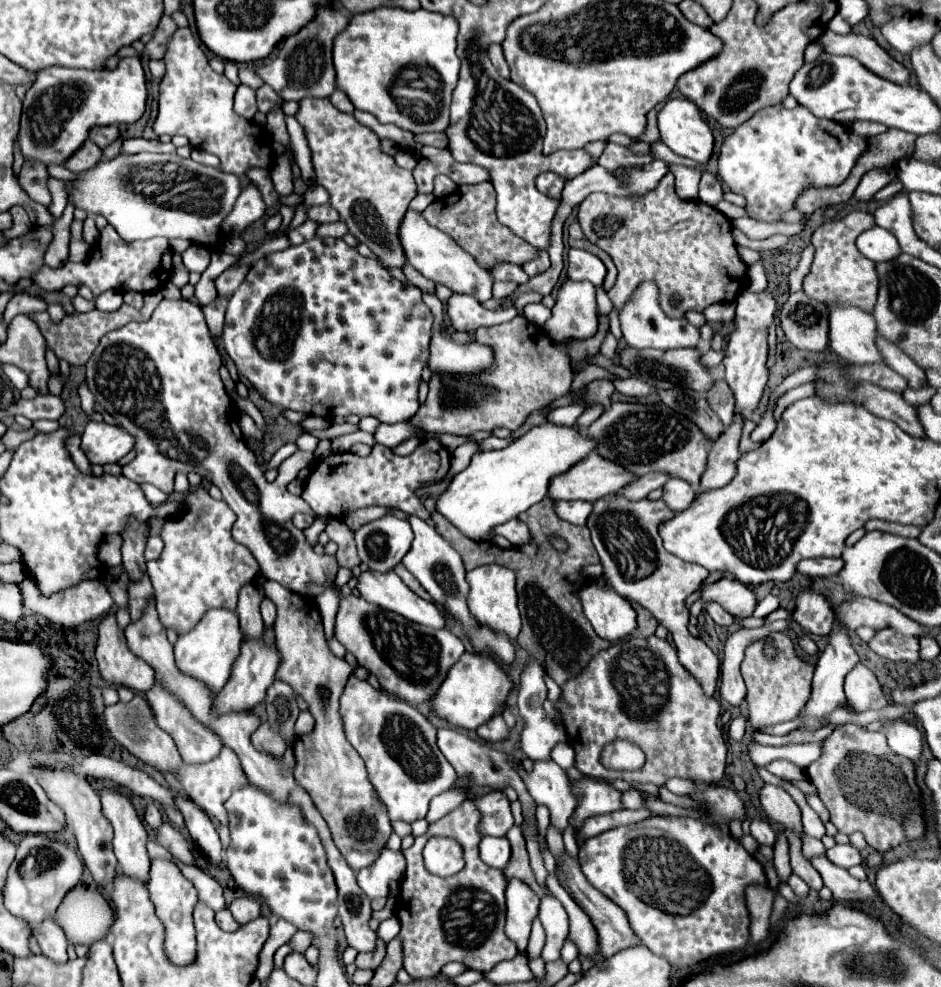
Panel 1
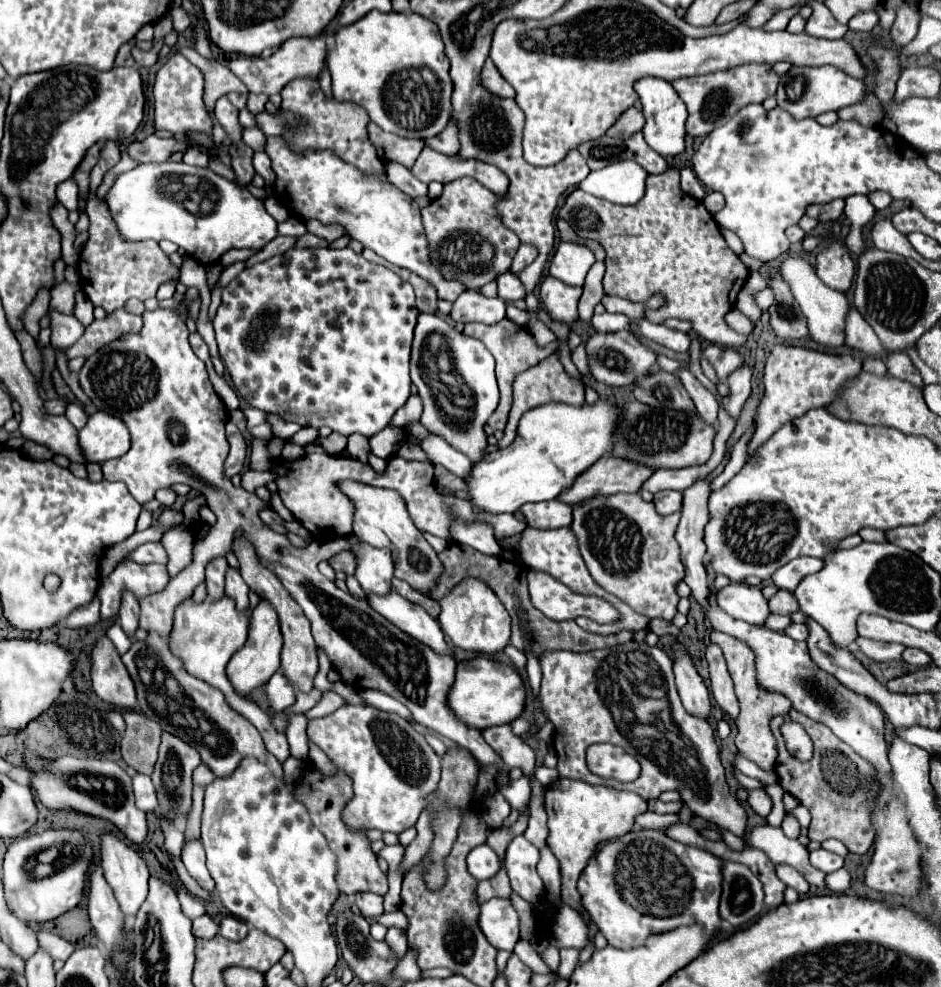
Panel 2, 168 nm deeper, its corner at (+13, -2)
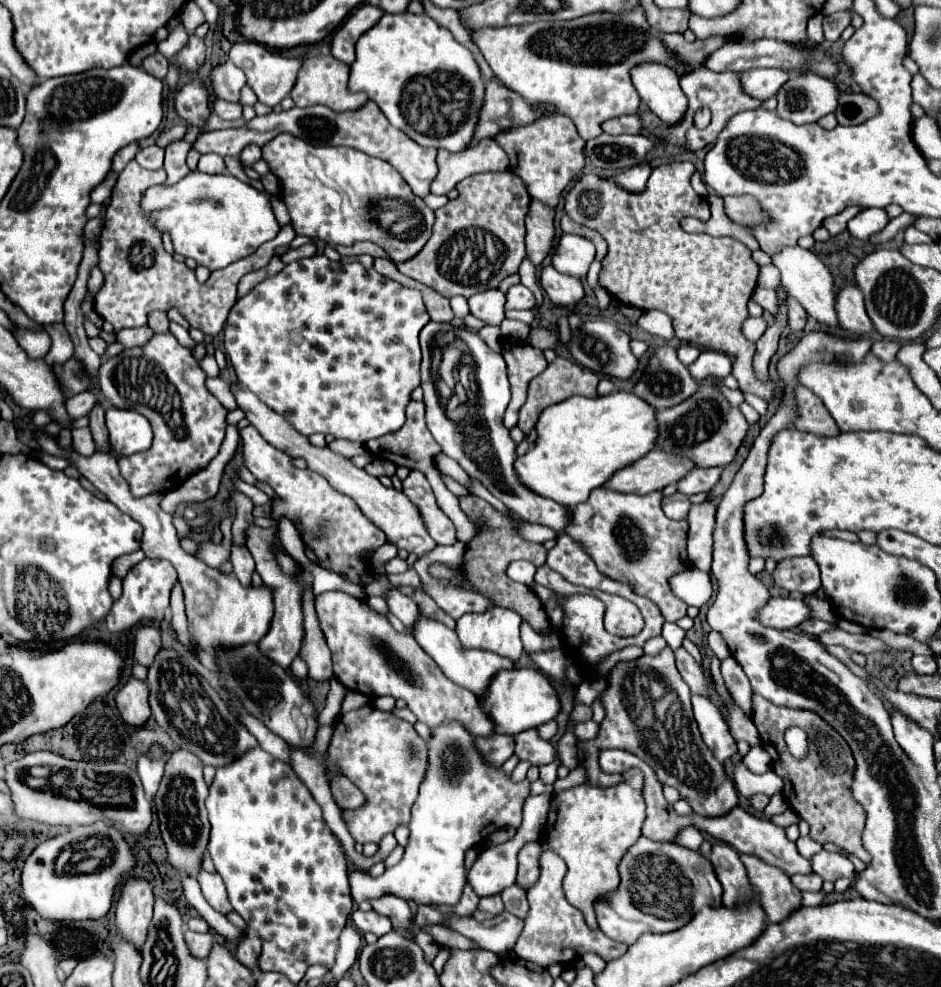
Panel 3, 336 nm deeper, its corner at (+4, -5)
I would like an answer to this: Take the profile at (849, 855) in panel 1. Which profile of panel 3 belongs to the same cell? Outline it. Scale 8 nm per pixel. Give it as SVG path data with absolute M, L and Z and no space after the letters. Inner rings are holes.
M820 851L812 857L812 869L818 873L824 881L836 881L840 877L854 877L854 865L850 859L838 853Z

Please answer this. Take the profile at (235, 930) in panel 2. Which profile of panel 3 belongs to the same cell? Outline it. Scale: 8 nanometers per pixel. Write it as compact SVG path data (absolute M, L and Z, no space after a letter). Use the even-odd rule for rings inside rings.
M242 935L240 941L238 941L238 949L236 949L236 957L240 963L248 965L252 971L258 971L256 969L256 959L260 955L260 947L262 947L262 941L260 937L256 935Z

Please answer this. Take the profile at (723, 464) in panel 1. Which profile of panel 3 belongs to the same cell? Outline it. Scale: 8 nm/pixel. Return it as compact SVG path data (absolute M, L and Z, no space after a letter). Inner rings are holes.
M780 287L778 291L778 297L780 297L780 315L776 317L774 325L768 327L764 331L764 335L756 341L756 355L754 355L754 375L758 381L768 381L768 363L770 363L770 357L776 353L778 349L778 339L780 339L780 333L782 333L782 325L786 321L786 305L784 305L784 297L786 297L786 291L784 287Z

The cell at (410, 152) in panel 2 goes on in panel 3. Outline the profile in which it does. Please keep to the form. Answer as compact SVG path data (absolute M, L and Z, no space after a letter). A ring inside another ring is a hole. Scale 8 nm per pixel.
M368 101L366 107L360 111L346 111L346 113L334 113L328 107L306 107L298 109L292 107L288 111L280 113L268 113L264 117L254 117L252 121L246 123L242 129L224 129L224 131L208 131L200 135L194 143L192 149L198 153L216 153L216 155L238 155L248 143L264 145L272 141L280 133L290 133L294 137L300 137L308 141L310 145L346 145L354 147L358 151L364 151L366 155L384 159L390 163L402 179L410 185L416 197L424 197L430 191L430 183L436 177L436 149L432 147L420 147L416 141L388 125L386 117L380 113L378 105L374 101Z

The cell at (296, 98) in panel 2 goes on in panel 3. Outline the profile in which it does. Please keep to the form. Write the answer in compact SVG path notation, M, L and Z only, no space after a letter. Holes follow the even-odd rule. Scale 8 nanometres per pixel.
M332 55L324 57L304 57L304 65L298 73L296 85L290 93L290 97L294 99L296 107L310 107L310 105L326 105L328 109L336 111L336 113L344 113L344 111L354 111L360 109L368 103L366 93L350 93L348 87L348 65L336 61Z

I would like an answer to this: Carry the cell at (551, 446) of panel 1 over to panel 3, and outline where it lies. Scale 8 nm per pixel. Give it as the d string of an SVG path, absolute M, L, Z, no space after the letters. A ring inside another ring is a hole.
M614 391L596 399L568 397L546 407L538 417L538 439L526 455L514 461L514 471L532 493L573 508L584 503L590 491L600 487L614 471L652 451L654 439L654 409L634 393Z

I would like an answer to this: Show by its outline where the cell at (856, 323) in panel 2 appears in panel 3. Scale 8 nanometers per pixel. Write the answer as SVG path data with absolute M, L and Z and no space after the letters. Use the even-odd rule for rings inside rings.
M846 283L838 291L836 313L840 317L840 325L856 337L862 337L862 335L868 335L874 331L874 325L864 309L864 297L862 297L860 289L852 283Z

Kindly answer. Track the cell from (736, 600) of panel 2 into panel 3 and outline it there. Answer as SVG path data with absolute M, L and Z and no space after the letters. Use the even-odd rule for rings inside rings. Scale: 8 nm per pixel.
M770 597L758 611L758 621L772 629L796 629L808 619L808 607L804 599Z

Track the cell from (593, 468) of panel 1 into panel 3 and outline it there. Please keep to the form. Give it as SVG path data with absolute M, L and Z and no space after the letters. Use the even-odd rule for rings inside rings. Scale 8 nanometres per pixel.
M654 449L640 461L616 471L604 483L604 487L620 493L646 495L680 481L692 467L694 467L692 461L688 461L686 457Z

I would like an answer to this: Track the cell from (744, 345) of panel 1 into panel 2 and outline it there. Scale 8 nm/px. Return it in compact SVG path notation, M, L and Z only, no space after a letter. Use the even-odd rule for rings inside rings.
M711 344L703 350L703 356L709 360L709 364L715 368L717 376L721 378L721 382L727 380L727 376L737 370L739 366L743 366L743 356L735 350L735 348L725 348L725 346L717 346Z

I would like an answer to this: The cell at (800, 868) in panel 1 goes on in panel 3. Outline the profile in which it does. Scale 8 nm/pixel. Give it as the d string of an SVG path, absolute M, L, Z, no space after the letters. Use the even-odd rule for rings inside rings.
M816 873L792 875L790 879L792 879L792 883L794 883L800 891L820 891L820 889L822 889L822 877L816 875Z

